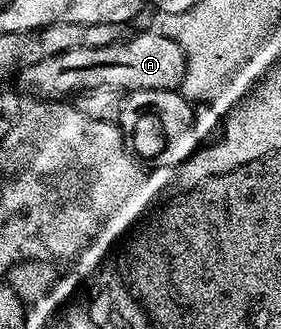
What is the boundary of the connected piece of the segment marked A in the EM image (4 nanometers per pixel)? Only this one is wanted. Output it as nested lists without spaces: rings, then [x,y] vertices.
[[[139,34],[111,46],[101,48],[73,48],[49,60],[29,64],[19,71],[17,81],[39,100],[67,100],[89,88],[117,88],[132,90],[179,90],[185,76],[185,56],[181,48],[164,34]]]

